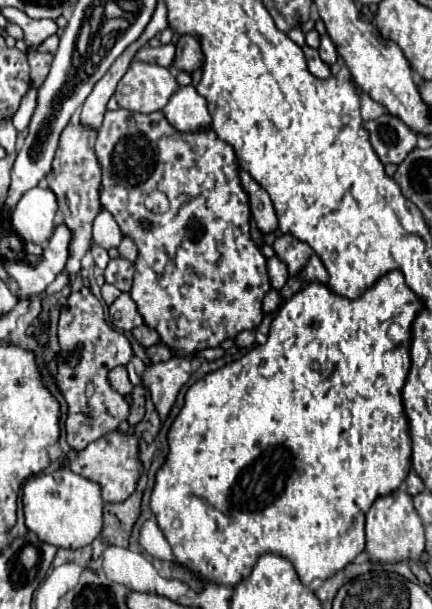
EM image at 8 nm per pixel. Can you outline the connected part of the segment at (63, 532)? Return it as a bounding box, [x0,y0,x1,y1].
[23,466,101,548]

